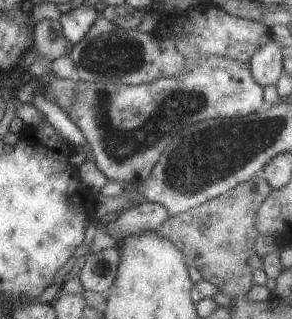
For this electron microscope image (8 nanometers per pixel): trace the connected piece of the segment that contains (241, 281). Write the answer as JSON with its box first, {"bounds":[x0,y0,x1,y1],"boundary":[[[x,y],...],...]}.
{"bounds":[155,175,270,296],"boundary":[[[258,175],[192,209],[168,216],[155,232],[170,240],[180,250],[184,263],[197,269],[201,278],[213,283],[222,295],[244,296],[254,284],[252,269],[246,262],[253,255],[253,241],[257,236],[254,216],[270,190]]]}

